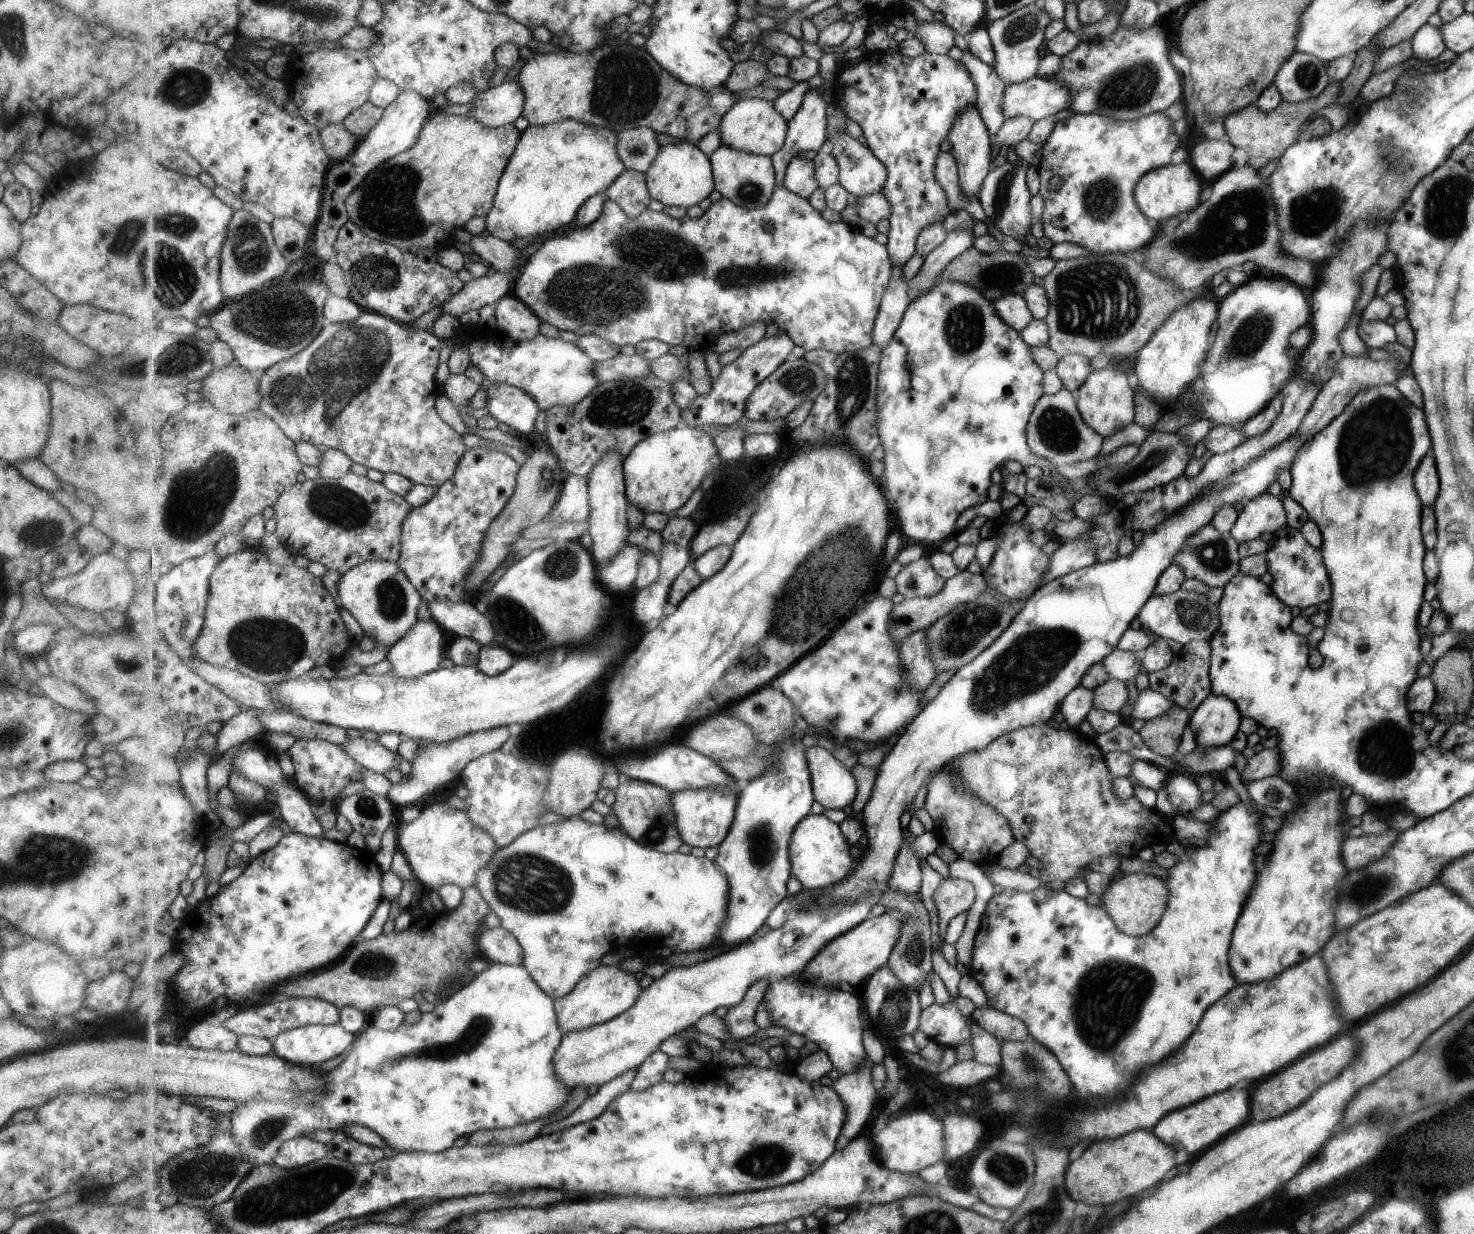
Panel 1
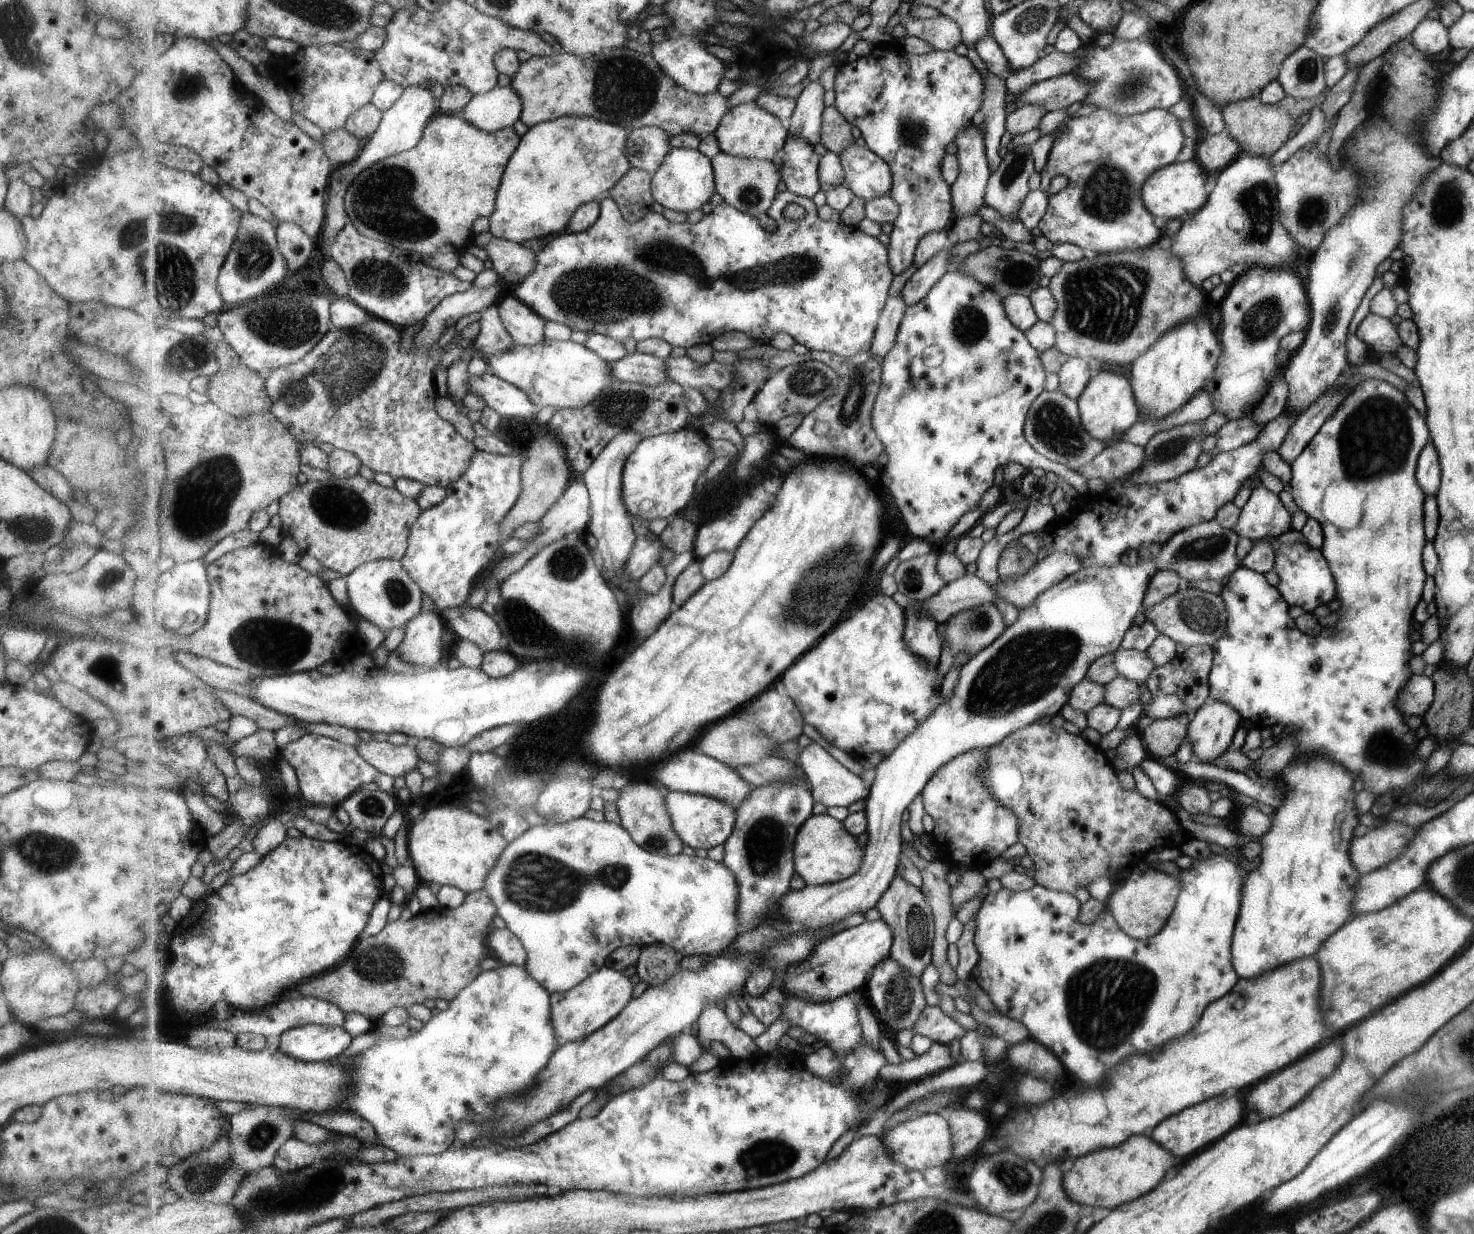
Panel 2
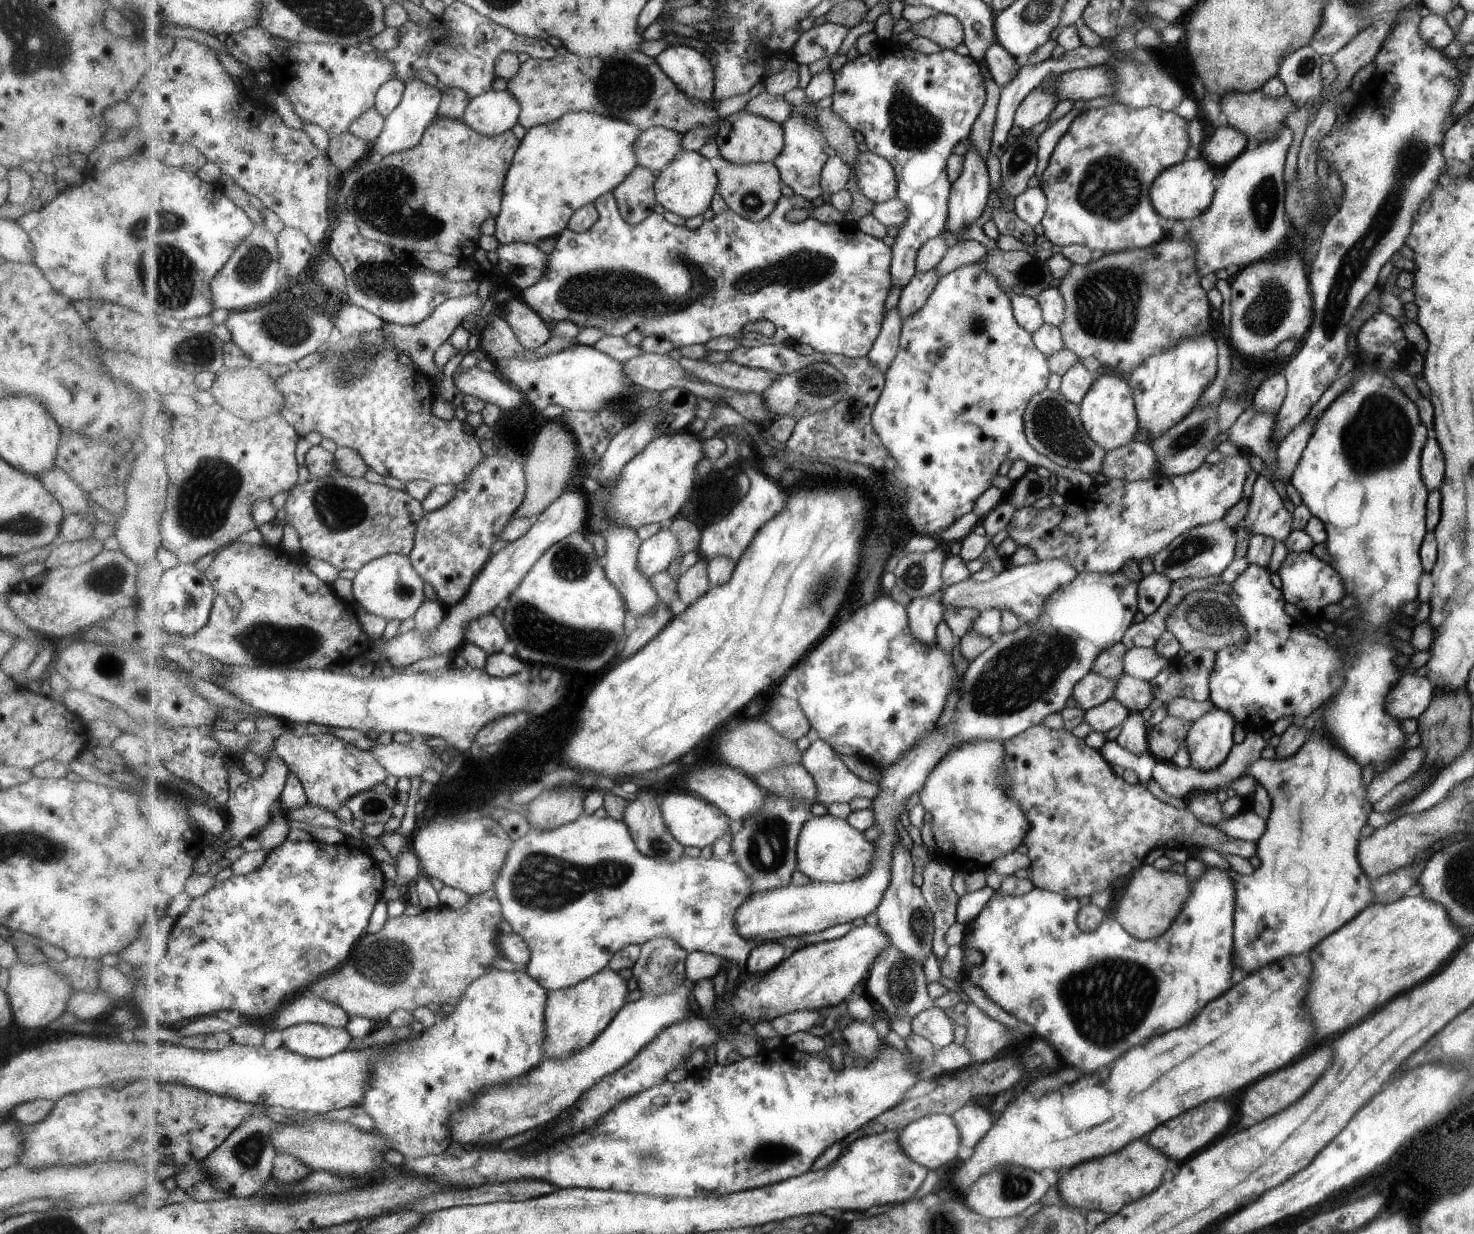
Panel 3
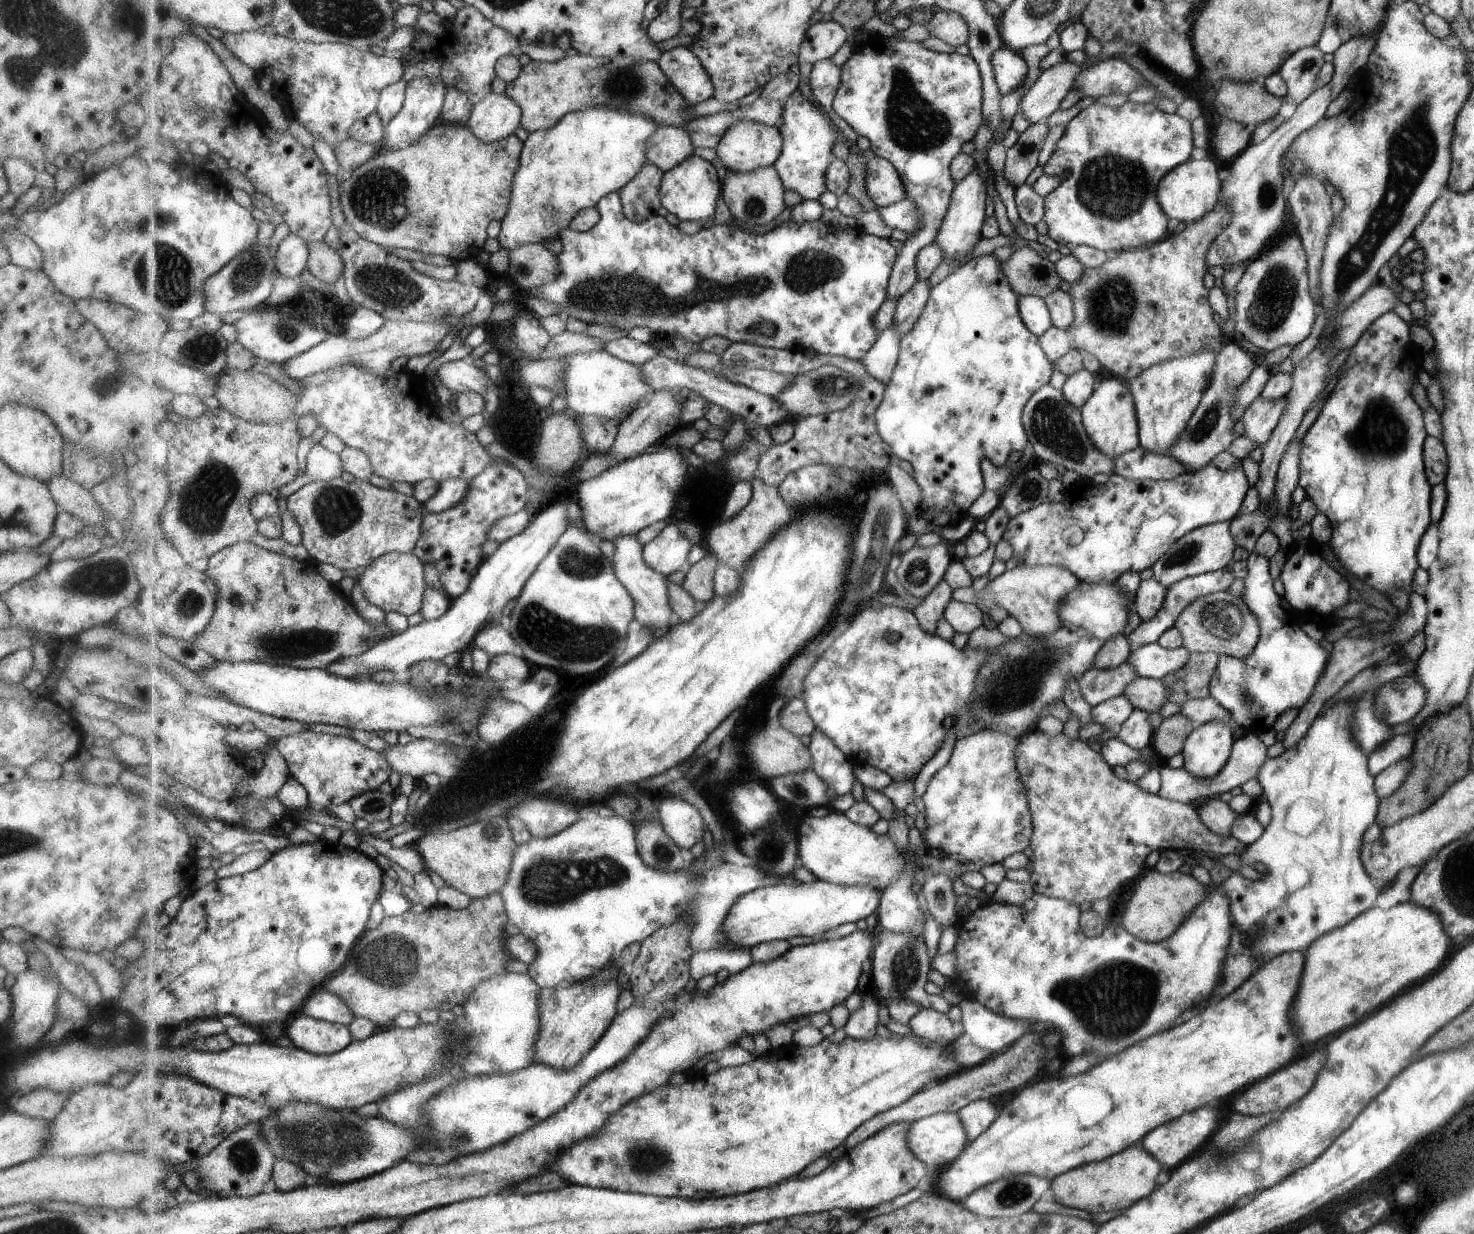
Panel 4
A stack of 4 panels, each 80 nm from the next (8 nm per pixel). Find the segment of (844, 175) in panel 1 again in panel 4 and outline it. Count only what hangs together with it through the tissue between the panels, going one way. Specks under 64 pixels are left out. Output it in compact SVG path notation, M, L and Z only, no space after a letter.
M875 156L868 161L866 177L867 195L878 207L888 207L908 196L902 176L890 160Z

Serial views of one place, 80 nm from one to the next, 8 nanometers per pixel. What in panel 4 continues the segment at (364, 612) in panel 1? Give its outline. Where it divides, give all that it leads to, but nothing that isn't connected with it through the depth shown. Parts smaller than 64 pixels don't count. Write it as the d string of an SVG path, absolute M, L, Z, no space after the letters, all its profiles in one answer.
M393 551L368 564L361 576L358 584L363 595L373 604L381 608L384 612L398 612L405 616L411 616L415 612L420 612L426 594L424 562L413 552Z

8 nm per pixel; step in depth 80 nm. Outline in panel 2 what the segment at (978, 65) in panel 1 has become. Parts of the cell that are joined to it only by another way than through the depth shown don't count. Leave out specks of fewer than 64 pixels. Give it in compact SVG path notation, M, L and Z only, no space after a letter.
M989 72L983 83L983 100L979 112L985 123L983 130L986 137L986 157L990 162L991 170L994 171L1002 159L999 138L1005 130L1006 88L1004 80L994 77Z

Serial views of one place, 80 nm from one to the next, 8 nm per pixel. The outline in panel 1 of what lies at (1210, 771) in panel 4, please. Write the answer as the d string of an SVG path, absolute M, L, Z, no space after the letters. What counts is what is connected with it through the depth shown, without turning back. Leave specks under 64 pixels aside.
M1213 693L1207 695L1190 713L1189 730L1194 736L1195 748L1209 751L1227 746L1237 732L1241 717L1238 705L1230 698Z

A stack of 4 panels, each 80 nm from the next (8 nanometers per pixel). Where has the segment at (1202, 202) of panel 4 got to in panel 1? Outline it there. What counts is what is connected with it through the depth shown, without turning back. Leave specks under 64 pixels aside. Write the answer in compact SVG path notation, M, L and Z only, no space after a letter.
M1185 160L1182 163L1168 164L1146 172L1134 188L1134 200L1140 211L1157 223L1170 219L1171 216L1193 211L1199 202L1199 192L1201 192L1201 180L1193 172L1188 160Z

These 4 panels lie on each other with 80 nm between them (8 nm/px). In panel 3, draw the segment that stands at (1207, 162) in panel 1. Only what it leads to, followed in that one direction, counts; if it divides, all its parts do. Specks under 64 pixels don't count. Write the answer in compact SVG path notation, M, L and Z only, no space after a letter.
M1223 122L1209 140L1202 144L1202 157L1216 167L1224 168L1238 154L1243 152L1247 142L1246 136Z

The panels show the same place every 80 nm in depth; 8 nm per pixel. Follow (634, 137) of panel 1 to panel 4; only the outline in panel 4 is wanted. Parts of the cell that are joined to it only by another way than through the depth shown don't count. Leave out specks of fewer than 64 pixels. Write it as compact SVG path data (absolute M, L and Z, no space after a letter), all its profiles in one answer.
M662 126L647 142L648 162L665 172L693 155L694 144L683 127Z

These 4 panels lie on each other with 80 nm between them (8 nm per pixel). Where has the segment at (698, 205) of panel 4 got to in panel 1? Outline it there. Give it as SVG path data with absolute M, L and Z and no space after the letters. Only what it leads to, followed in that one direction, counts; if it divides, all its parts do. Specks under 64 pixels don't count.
M689 141L663 145L652 167L646 172L652 198L667 206L683 206L686 209L701 204L716 190L714 168L710 156Z

